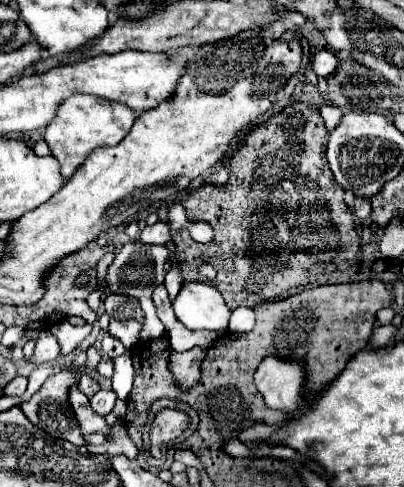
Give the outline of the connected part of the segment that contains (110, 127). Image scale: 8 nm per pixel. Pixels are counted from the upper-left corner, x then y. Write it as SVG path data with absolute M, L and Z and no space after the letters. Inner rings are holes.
M74 94L66 102L62 102L56 118L46 126L44 140L50 148L50 154L60 162L64 180L68 180L94 148L116 146L118 140L122 140L130 132L134 120L134 112L130 112L120 102L86 100L86 94Z

